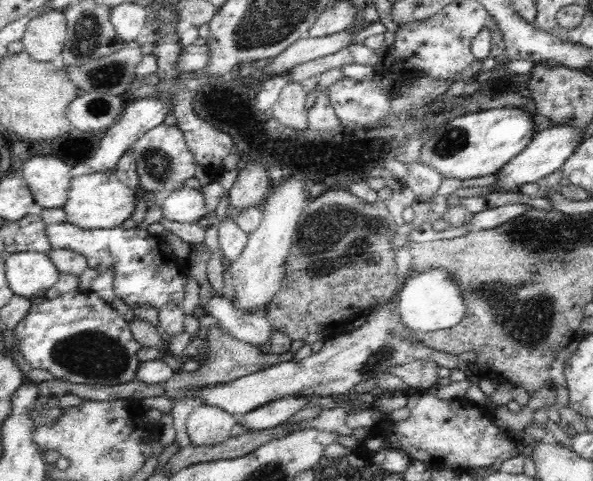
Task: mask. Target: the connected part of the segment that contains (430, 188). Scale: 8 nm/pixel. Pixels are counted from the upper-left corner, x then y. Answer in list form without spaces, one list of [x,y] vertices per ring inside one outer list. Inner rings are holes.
[[[421,158],[419,161],[413,161],[411,165],[409,165],[409,177],[405,177],[405,187],[409,187],[413,193],[415,193],[415,197],[433,197],[433,193],[439,189],[439,185],[441,185],[441,181],[443,181],[443,177],[441,177],[441,173],[435,166],[429,166],[429,164],[425,164]]]

